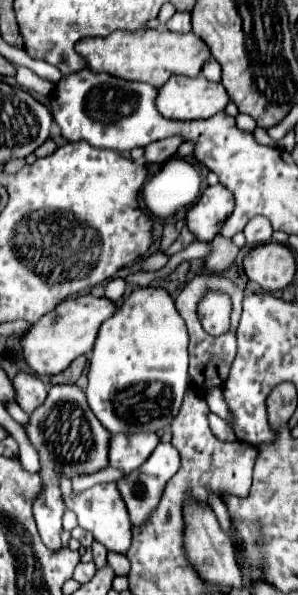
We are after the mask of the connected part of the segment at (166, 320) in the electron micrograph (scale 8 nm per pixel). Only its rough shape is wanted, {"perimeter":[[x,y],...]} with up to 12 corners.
{"perimeter":[[162,287],[102,323],[86,399],[108,433],[160,431],[188,377]]}

